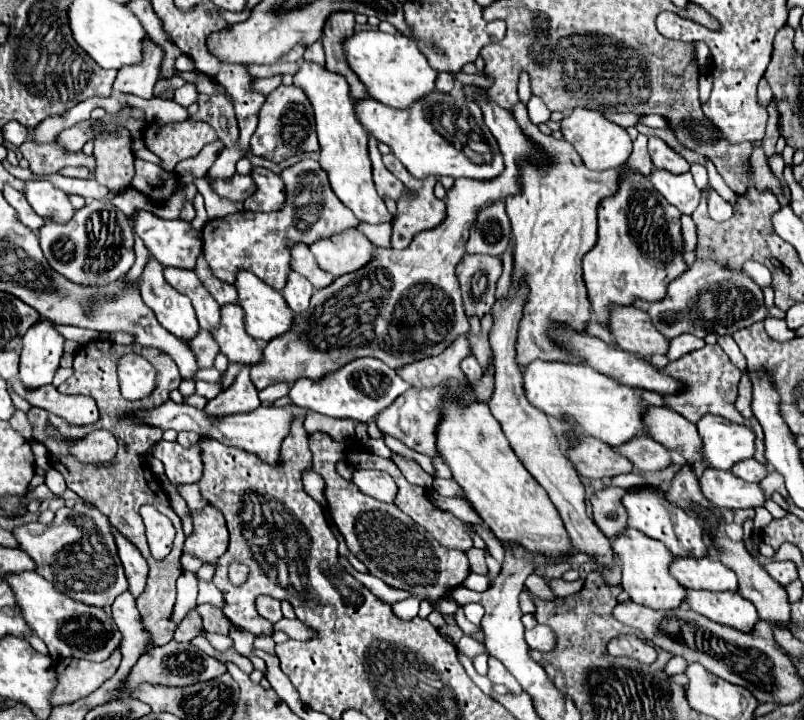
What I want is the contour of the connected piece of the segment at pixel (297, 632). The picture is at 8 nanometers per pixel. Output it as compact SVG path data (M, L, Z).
M283 618L283 620L279 620L279 622L275 622L273 624L273 632L285 632L289 638L295 638L295 640L309 640L313 634L311 634L311 630L301 622L301 620L287 620L287 618Z

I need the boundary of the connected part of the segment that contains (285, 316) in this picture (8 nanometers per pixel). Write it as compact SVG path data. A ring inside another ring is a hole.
M239 272L237 274L237 280L235 280L235 288L237 288L237 294L239 294L239 306L243 308L245 312L245 328L247 328L247 334L257 338L257 340L265 340L269 342L271 338L275 336L281 336L285 334L289 328L291 328L291 322L293 322L293 310L287 308L287 302L283 300L281 292L267 286L263 280L259 280L255 274L251 272Z

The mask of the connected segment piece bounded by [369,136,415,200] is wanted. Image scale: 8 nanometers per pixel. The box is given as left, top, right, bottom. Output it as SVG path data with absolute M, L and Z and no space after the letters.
M371 136L369 138L369 156L373 162L373 182L377 186L377 190L383 192L383 198L391 198L391 200L399 200L401 196L415 196L413 190L407 190L403 186L403 182L399 182L381 162L381 154L377 150L377 140Z

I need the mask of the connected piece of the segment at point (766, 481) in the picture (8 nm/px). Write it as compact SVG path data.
M770 471L768 475L759 483L767 499L772 497L774 491L778 491L787 496L784 479L777 471Z

